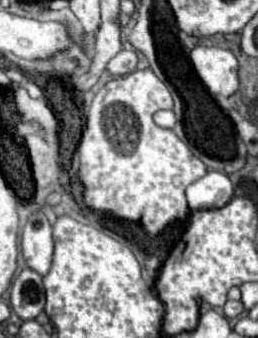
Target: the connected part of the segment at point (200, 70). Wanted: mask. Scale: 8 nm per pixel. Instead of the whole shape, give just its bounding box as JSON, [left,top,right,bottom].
[189,46,239,96]

